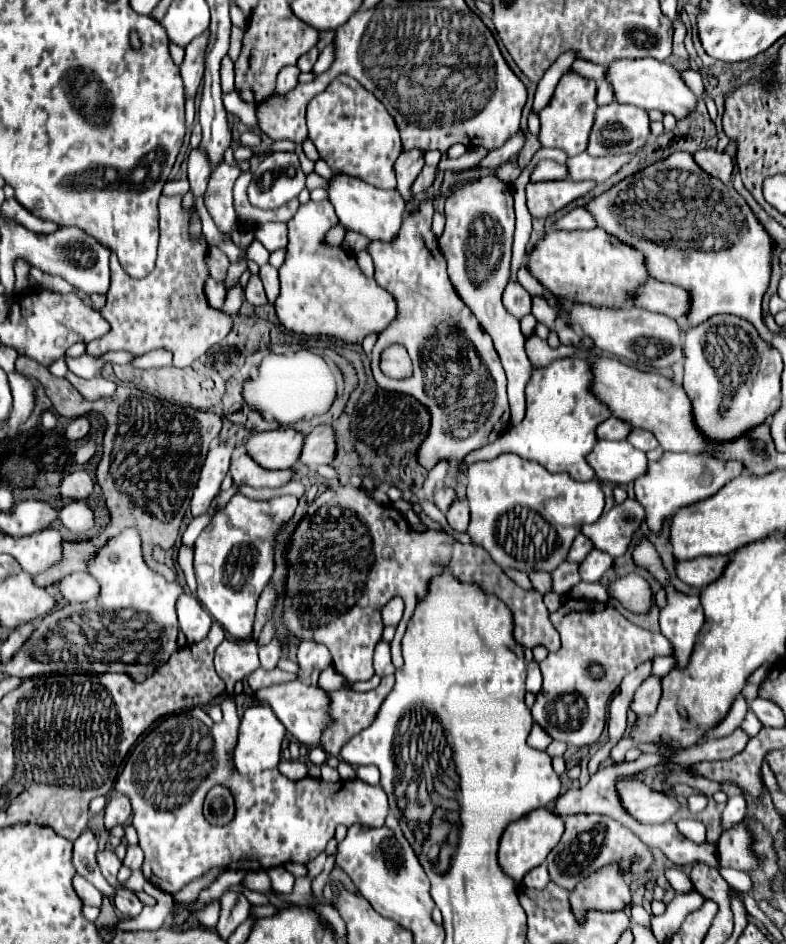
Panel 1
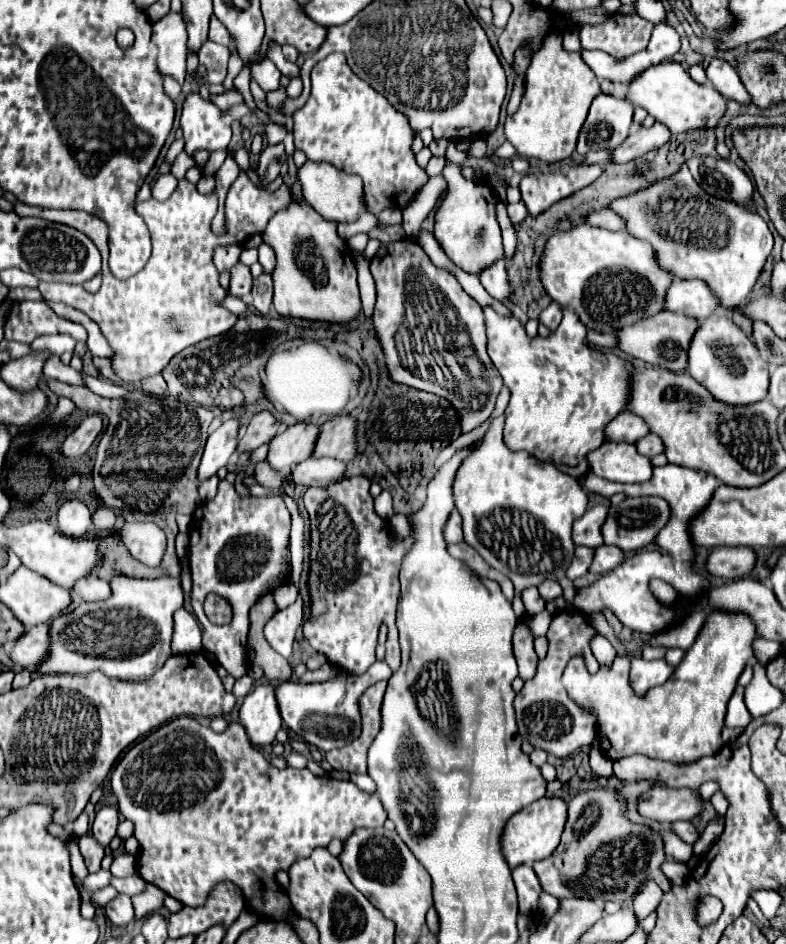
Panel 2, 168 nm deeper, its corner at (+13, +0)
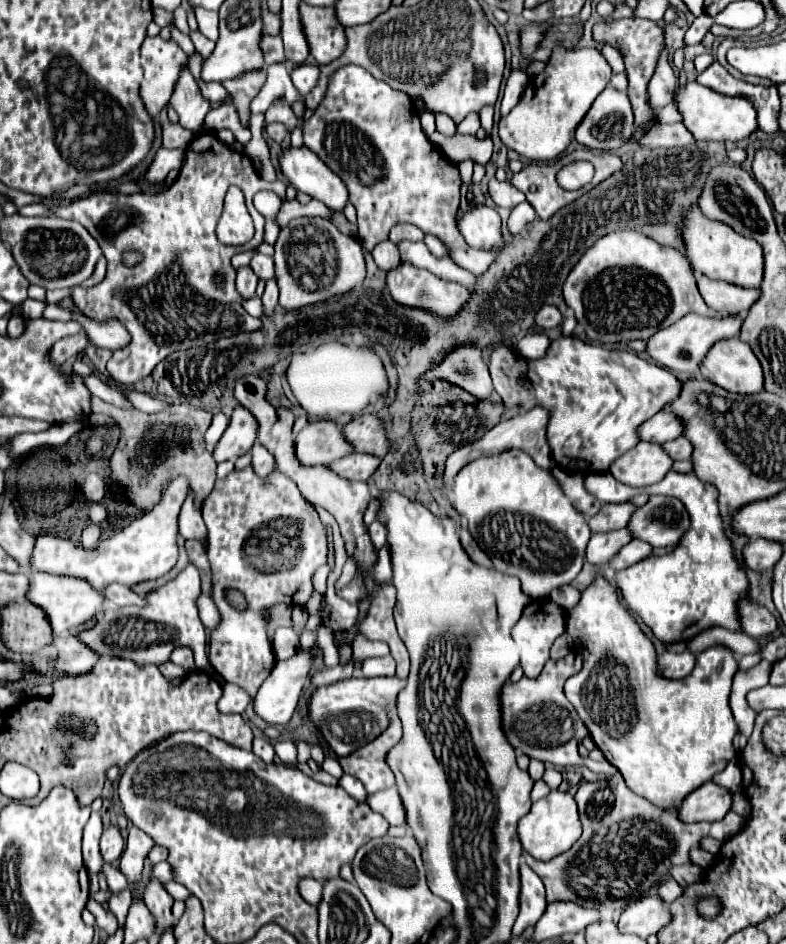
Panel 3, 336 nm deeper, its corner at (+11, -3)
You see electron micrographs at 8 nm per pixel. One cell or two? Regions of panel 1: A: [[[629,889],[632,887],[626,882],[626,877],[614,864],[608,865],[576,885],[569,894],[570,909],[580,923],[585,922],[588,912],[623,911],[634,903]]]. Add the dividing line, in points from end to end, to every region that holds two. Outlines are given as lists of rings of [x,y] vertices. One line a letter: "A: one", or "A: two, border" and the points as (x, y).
A: one

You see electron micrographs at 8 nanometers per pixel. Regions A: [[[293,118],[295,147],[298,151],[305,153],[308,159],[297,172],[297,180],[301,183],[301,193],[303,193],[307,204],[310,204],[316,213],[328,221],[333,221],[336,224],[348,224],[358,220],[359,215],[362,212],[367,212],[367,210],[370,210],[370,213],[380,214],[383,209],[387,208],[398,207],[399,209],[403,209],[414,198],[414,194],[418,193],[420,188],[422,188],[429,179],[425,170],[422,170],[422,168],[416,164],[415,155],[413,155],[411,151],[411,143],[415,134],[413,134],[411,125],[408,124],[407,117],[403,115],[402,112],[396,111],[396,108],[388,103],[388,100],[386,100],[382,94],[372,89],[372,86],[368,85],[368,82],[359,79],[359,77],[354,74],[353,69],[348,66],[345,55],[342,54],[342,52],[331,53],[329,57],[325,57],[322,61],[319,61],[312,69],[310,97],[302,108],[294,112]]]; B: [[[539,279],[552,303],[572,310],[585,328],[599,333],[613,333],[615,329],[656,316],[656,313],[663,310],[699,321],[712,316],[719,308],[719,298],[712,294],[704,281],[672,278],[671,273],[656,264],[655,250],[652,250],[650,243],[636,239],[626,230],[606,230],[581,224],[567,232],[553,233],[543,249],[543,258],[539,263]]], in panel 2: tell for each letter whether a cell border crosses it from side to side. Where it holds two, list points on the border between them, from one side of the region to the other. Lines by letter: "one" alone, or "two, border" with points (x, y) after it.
A: two, border (307, 160), (330, 162), (337, 168), (358, 176), (362, 182), (367, 209)
B: two, border (673, 278), (664, 293), (663, 309)

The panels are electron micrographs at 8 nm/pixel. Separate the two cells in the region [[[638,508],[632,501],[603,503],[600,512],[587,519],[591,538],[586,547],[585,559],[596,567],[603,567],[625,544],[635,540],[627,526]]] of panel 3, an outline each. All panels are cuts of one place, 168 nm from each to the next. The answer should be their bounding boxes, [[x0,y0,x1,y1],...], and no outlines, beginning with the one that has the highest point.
[[587,501,639,533],[585,527,635,567]]

